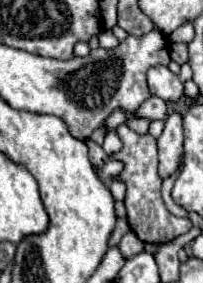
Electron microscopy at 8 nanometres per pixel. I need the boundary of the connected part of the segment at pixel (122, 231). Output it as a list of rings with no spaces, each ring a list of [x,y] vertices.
[[[117,218],[117,226],[115,226],[115,230],[113,230],[113,234],[111,234],[111,246],[117,246],[119,244],[119,240],[125,236],[129,232],[129,226],[127,226],[127,220],[125,218]]]

